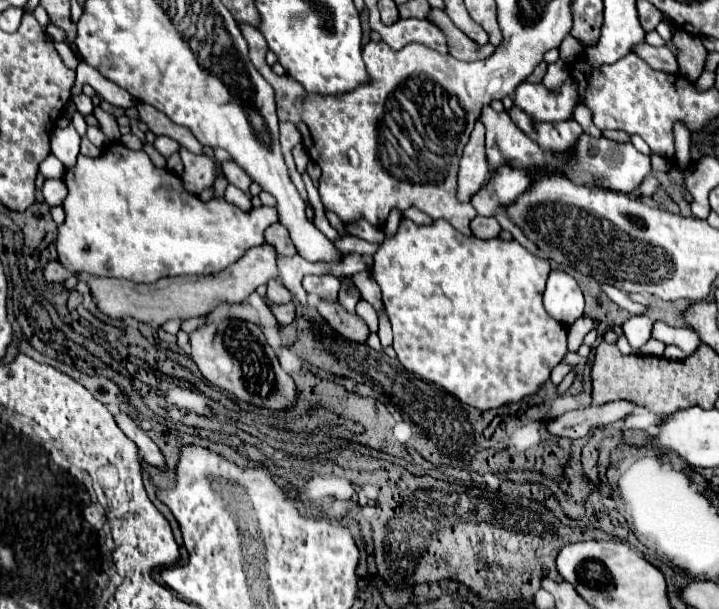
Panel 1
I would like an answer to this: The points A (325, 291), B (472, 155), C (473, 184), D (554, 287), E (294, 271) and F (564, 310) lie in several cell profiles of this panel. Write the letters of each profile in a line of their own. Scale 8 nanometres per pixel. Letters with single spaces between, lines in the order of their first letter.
A
B C
D F
E

